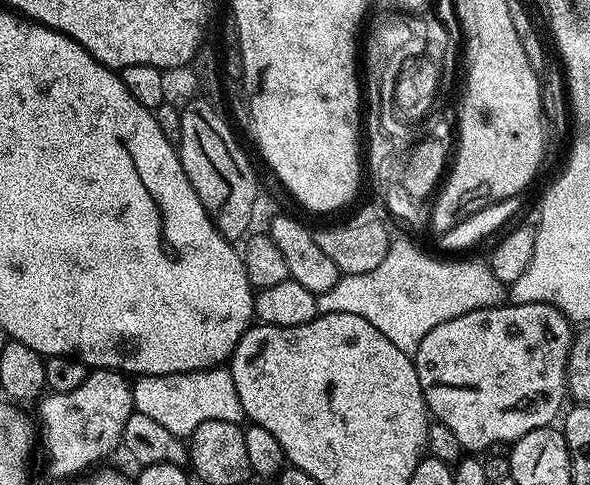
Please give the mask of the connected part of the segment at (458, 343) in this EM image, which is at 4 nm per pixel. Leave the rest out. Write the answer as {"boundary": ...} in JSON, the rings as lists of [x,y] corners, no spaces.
{"boundary":[[[514,303],[476,309],[436,325],[412,356],[427,412],[452,431],[466,453],[486,453],[496,441],[513,443],[532,429],[551,426],[567,398],[566,361],[572,338],[571,320],[547,303]]]}

